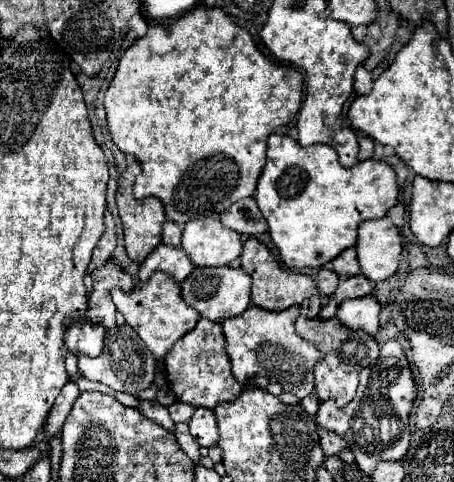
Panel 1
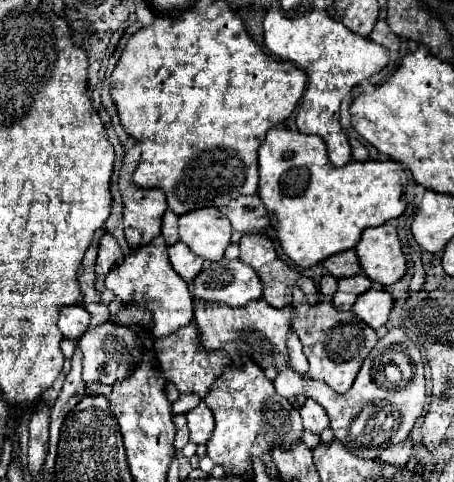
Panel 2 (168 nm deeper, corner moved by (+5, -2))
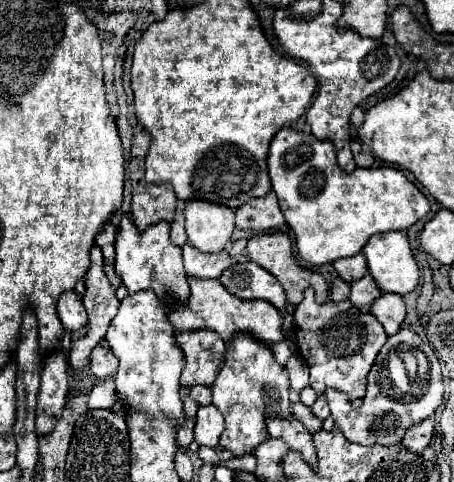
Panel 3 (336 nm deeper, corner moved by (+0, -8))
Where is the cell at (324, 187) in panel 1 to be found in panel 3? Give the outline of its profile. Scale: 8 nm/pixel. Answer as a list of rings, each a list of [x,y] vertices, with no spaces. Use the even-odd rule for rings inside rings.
[[[283,128],[275,134],[269,146],[267,168],[271,178],[271,188],[279,198],[279,208],[295,236],[295,248],[301,260],[311,266],[323,266],[327,262],[349,258],[361,252],[373,234],[383,234],[389,230],[407,230],[419,218],[429,212],[429,200],[419,192],[419,188],[405,178],[399,168],[379,166],[379,168],[355,168],[351,174],[343,172],[335,158],[335,148],[331,142],[317,140],[311,134],[297,132],[293,128]]]

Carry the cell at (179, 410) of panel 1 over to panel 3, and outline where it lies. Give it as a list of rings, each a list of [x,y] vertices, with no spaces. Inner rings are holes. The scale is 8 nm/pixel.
[[[195,386],[195,388],[191,388],[189,396],[191,396],[199,406],[207,406],[207,404],[211,404],[211,388]]]

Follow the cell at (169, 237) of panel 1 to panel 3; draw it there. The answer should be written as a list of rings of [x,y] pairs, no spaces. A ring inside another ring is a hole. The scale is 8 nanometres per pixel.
[[[179,206],[175,210],[175,218],[171,222],[171,242],[175,246],[185,246],[187,244],[187,234],[185,234],[185,226],[183,226],[183,208]]]

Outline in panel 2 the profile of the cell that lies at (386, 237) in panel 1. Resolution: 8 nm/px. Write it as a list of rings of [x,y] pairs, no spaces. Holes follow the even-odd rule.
[[[386,222],[386,224],[376,226],[376,228],[368,228],[356,246],[356,254],[358,254],[358,260],[360,260],[364,274],[372,282],[380,282],[382,286],[392,286],[406,274],[406,268],[408,268],[406,256],[402,254],[400,238],[398,238],[398,232],[396,232],[392,222]]]

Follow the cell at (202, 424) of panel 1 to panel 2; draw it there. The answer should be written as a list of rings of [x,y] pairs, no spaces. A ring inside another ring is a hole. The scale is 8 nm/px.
[[[200,402],[194,410],[186,414],[188,418],[188,428],[190,428],[190,440],[196,444],[208,442],[212,430],[214,430],[214,416],[210,414],[210,408]]]

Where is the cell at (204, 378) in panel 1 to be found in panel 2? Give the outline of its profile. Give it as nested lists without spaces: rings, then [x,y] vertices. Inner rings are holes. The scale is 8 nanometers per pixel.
[[[196,324],[184,326],[182,330],[176,330],[174,334],[168,334],[166,338],[160,338],[154,342],[156,358],[160,362],[160,368],[168,382],[174,382],[180,392],[194,392],[204,398],[204,394],[210,390],[214,380],[222,374],[222,370],[230,364],[228,354],[222,354],[222,350],[206,350],[200,344]]]

